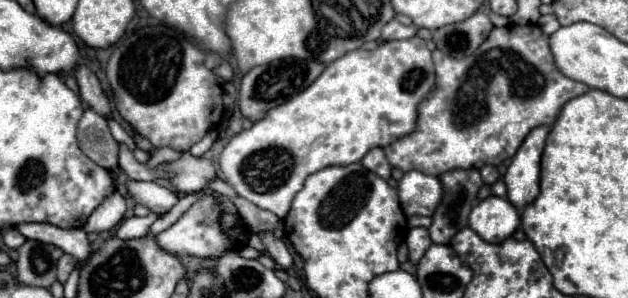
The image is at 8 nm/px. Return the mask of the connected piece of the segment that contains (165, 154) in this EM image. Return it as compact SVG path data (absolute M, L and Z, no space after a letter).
M158 148L158 150L152 154L152 158L150 158L150 162L148 162L148 168L154 168L154 166L164 164L164 162L174 162L174 160L178 160L182 154L184 154L184 152L180 152L180 150Z

